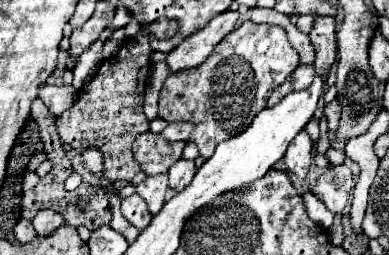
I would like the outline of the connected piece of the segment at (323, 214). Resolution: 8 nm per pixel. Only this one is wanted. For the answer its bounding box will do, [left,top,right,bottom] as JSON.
[303,192,333,228]

